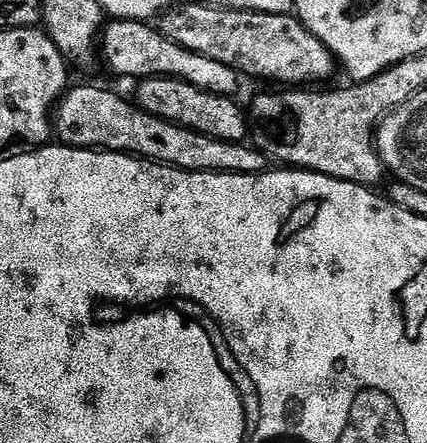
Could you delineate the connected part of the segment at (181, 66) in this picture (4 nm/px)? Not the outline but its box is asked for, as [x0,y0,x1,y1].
[101,19,240,97]

